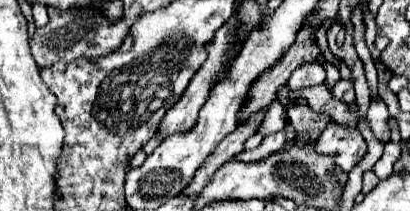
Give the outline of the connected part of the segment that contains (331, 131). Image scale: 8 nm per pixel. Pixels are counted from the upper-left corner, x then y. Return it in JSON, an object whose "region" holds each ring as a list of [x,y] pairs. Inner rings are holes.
{"region":[[[335,123],[327,125],[327,129],[321,133],[317,141],[317,147],[319,147],[319,155],[333,157],[333,161],[347,173],[367,153],[367,143],[359,131],[353,131],[349,127],[341,127]]]}

